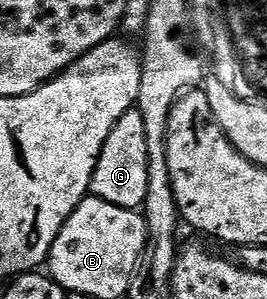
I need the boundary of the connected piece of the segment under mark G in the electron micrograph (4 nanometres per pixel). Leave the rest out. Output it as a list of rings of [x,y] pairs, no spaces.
[[[133,109],[125,113],[114,129],[110,129],[110,137],[106,137],[106,145],[102,145],[102,153],[94,169],[90,191],[95,198],[110,201],[110,205],[135,211],[143,208],[147,184],[146,125],[142,125],[142,113]]]

